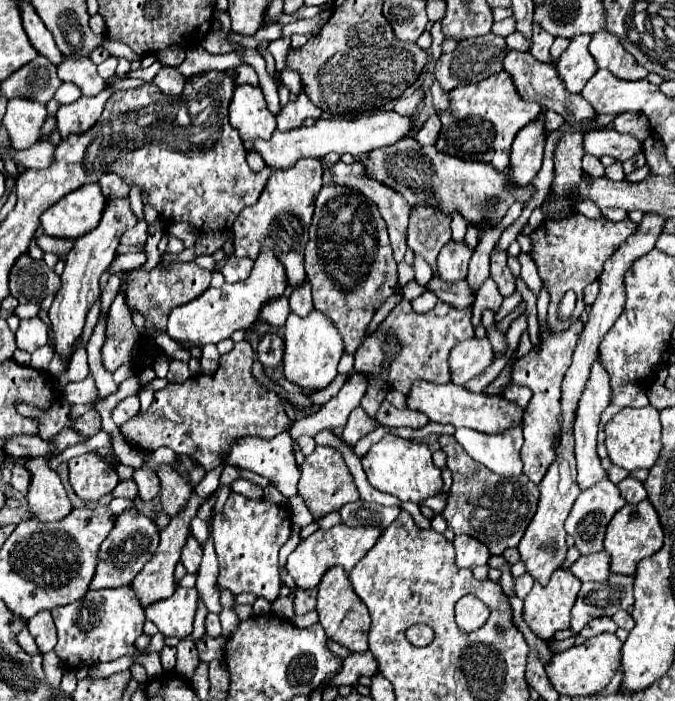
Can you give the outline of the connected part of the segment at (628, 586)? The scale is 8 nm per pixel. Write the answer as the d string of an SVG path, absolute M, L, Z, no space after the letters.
M611 574L603 582L583 582L577 602L573 606L571 630L577 634L581 628L601 616L613 616L617 610L627 610L633 604L633 576Z

